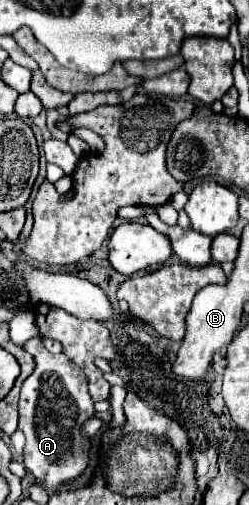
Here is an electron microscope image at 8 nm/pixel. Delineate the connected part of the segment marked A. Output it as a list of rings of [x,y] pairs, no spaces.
[[[41,339],[25,343],[25,351],[35,357],[35,371],[23,381],[19,399],[19,429],[25,433],[23,463],[45,489],[57,489],[81,477],[89,465],[91,441],[83,435],[83,425],[95,415],[93,399],[87,391],[87,375],[63,353],[49,353]]]

